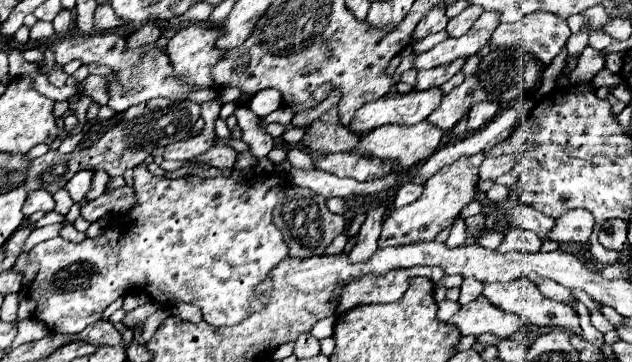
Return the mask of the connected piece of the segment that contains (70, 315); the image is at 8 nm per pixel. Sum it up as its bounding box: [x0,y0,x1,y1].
[29,164,289,334]

